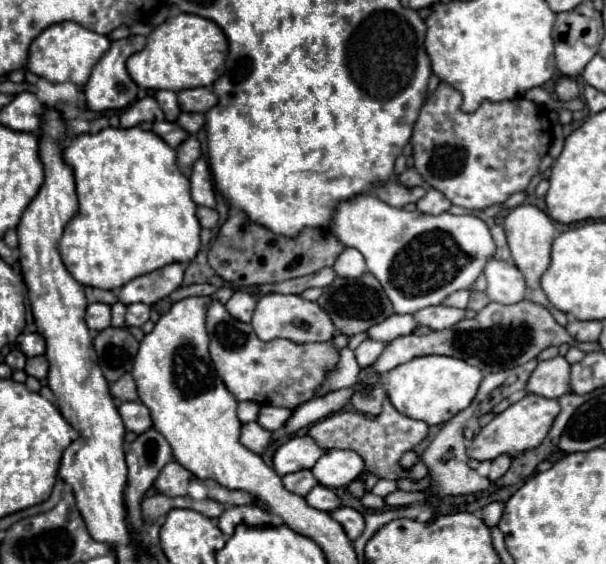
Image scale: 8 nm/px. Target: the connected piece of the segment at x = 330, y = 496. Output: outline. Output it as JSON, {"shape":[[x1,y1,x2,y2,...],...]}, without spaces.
{"shape":[[315,486,307,496,305,496,307,504,317,508,317,510,325,510,325,512,331,512,331,510,337,510,341,506,341,500,339,496,327,488,327,486]]}

